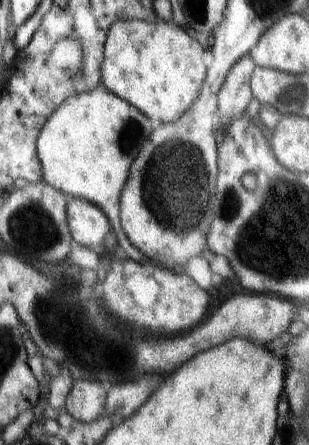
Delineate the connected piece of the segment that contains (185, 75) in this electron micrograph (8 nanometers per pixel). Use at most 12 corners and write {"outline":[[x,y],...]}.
{"outline":[[173,20],[113,22],[102,87],[176,122],[205,48]]}

